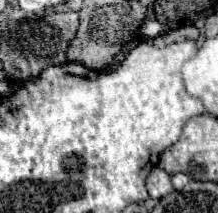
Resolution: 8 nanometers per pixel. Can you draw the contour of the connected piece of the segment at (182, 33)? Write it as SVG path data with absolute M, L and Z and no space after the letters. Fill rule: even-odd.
M189 25L189 27L179 27L179 29L175 29L175 31L169 31L169 33L161 35L161 37L155 37L155 39L153 39L153 43L155 43L157 47L161 47L161 45L175 43L175 41L197 39L197 37L199 37L199 29L197 29L197 27L193 27L193 25Z

